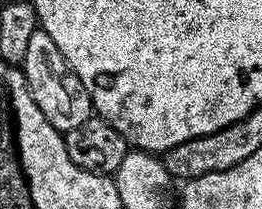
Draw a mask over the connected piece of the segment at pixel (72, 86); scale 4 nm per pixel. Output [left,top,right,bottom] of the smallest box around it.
[22,28,93,133]

